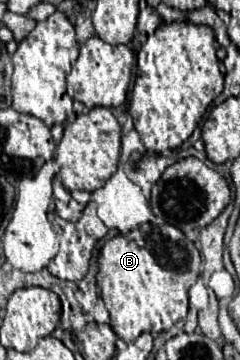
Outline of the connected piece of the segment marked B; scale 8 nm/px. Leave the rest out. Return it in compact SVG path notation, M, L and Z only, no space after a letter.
M143 224L127 234L117 234L101 246L97 262L97 286L109 310L111 328L127 344L135 342L143 332L155 336L185 318L189 306L187 292L201 272L199 250L171 224Z

